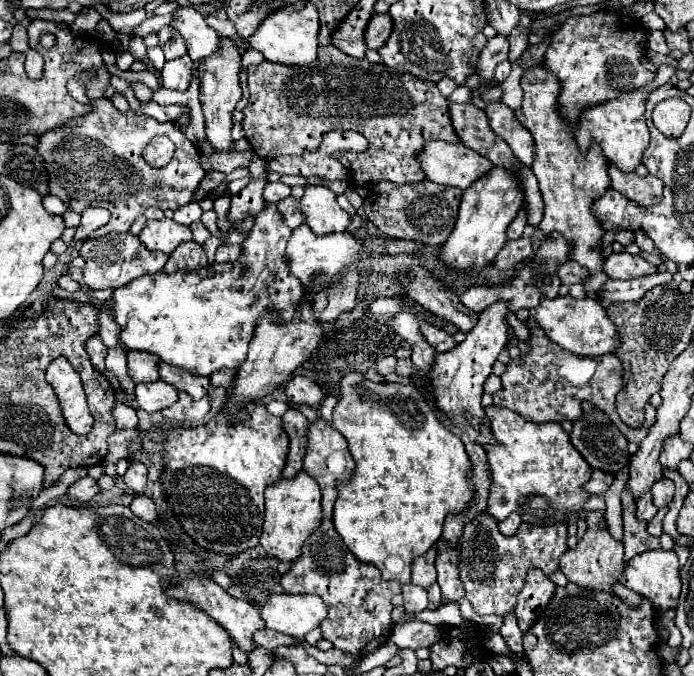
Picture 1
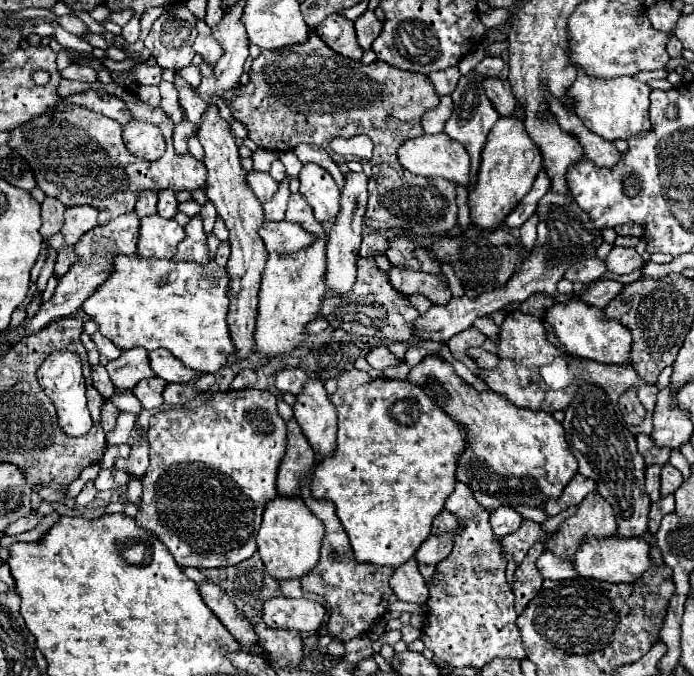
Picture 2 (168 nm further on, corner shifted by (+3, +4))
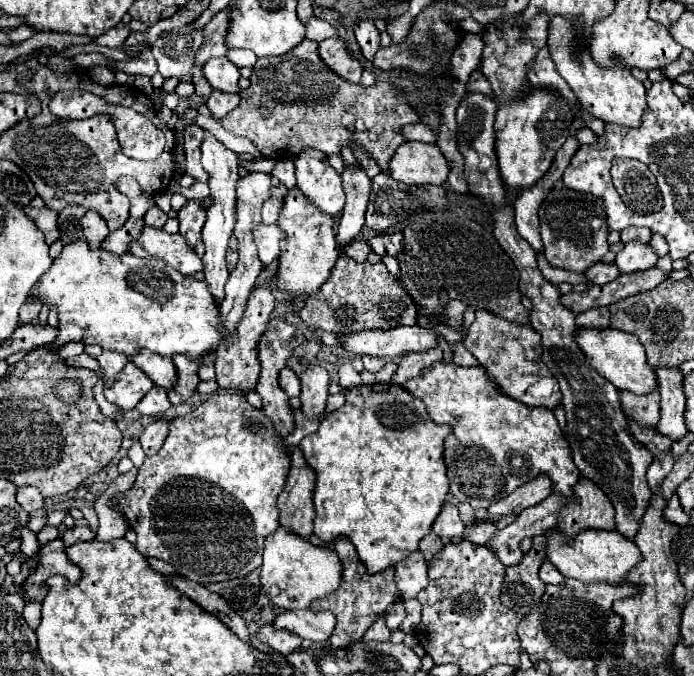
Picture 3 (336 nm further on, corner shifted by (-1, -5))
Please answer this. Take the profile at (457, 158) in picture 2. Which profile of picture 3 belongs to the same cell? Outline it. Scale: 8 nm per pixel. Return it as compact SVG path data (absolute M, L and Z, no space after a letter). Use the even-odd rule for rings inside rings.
M404 142L388 164L388 174L408 186L440 186L446 182L448 172L448 162L438 146L424 142Z

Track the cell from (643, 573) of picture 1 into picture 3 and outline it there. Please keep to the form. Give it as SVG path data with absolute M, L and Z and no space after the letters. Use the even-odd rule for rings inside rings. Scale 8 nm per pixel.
M554 526L552 530L546 532L548 536L548 550L546 556L548 560L566 576L566 578L576 578L584 584L588 582L604 582L604 584L620 584L622 578L632 570L640 560L642 554L636 548L636 544L628 538L624 538L618 530L582 530L578 536L568 538L564 532Z

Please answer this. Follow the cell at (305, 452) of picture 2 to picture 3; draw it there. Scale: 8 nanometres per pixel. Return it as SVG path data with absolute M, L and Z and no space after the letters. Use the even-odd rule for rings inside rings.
M300 448L292 450L290 472L286 478L286 488L278 496L278 510L280 510L280 526L294 532L296 536L308 540L312 536L312 522L314 522L314 492L316 476L300 452Z

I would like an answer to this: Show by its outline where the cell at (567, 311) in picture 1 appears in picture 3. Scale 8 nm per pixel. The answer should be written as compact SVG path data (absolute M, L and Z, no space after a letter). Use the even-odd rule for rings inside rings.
M614 328L578 330L576 342L578 342L580 350L584 350L586 362L592 368L596 368L600 374L604 374L604 378L608 378L618 390L626 390L626 392L632 392L638 396L658 390L658 378L654 374L656 370L652 366L648 366L646 352L640 346L640 340L636 336L622 332L622 330L614 330Z

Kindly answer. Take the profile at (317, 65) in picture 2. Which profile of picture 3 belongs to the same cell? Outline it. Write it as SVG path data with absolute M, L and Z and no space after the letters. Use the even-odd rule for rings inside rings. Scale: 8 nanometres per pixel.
M308 38L280 58L258 58L250 76L250 88L242 90L240 96L240 104L220 124L224 130L248 138L262 156L274 160L294 158L302 148L340 154L342 144L352 142L352 148L364 146L386 172L396 148L404 142L400 130L404 124L418 122L416 110L406 104L392 84L378 82L366 88L342 80L320 60L318 42ZM262 106L272 110L270 118L260 116ZM348 124L356 126L354 134L348 132Z

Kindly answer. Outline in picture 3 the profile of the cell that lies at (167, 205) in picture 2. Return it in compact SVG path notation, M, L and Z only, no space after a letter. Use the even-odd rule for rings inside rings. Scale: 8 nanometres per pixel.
M158 206L150 208L150 210L146 212L146 216L144 216L144 224L146 224L146 226L154 226L154 228L162 228L166 220L168 220L168 214L162 212Z

